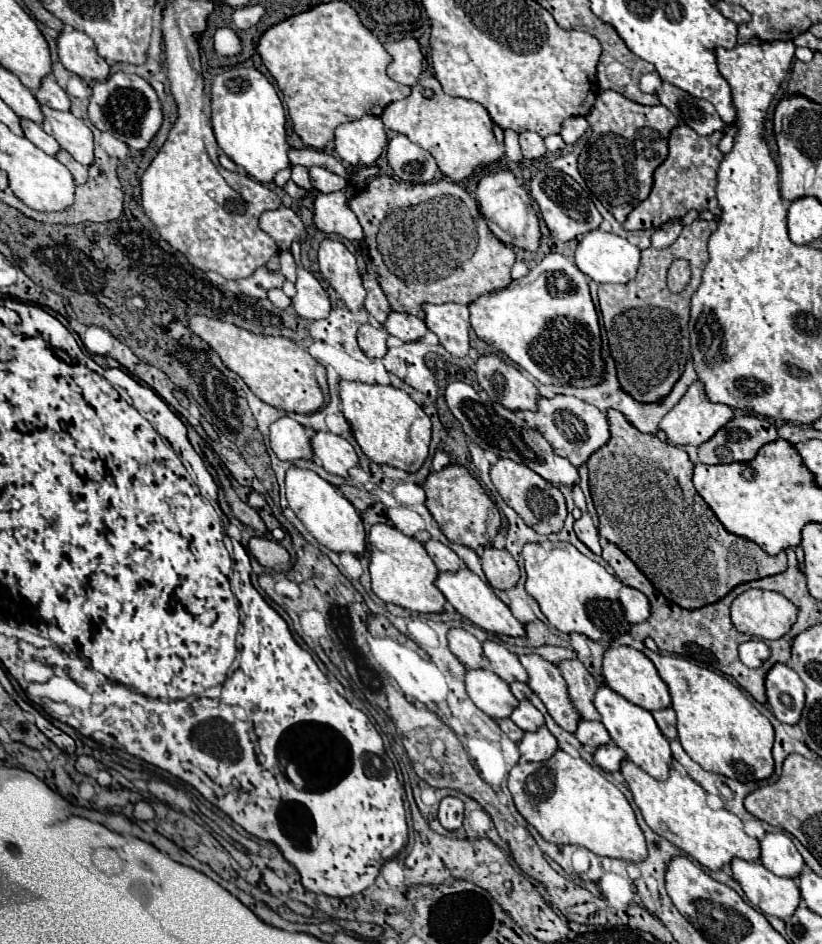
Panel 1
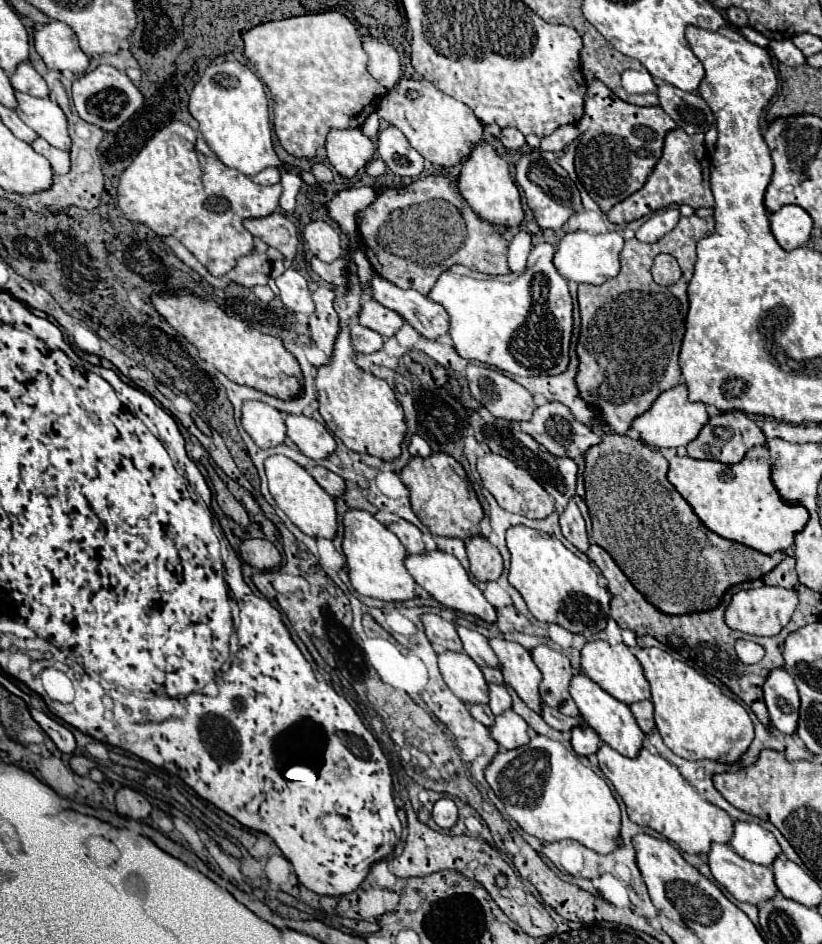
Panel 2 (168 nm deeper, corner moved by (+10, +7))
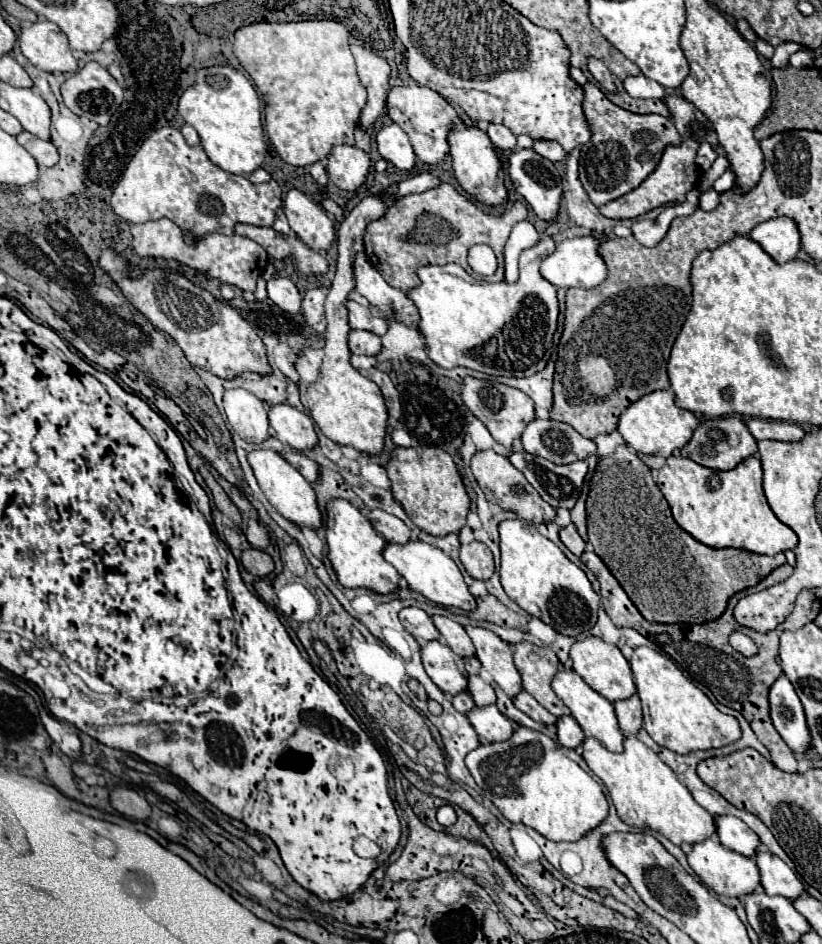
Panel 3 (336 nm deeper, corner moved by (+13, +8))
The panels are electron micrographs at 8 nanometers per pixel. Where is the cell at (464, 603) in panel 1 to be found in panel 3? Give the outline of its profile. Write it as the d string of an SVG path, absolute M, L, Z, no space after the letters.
M407 541L405 545L387 543L383 549L383 557L387 563L391 563L399 571L399 575L409 583L409 587L413 591L427 597L429 601L439 603L443 607L459 607L463 611L473 611L477 607L473 595L469 593L469 589L463 581L459 567L441 549L437 549L429 543L423 543L423 541Z

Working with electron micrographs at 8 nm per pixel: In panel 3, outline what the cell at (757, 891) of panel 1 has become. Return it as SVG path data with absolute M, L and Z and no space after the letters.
M715 835L709 837L709 839L705 839L703 843L695 843L691 847L691 853L687 853L687 861L689 861L689 867L701 879L701 883L707 889L713 889L717 895L739 897L739 895L753 893L759 887L759 873L757 873L755 861L751 857L739 855L739 853L723 847Z

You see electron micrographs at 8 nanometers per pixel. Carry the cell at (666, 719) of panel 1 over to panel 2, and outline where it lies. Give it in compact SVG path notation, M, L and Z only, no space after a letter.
M642 700L642 702L636 702L636 704L630 704L630 710L632 710L638 726L646 734L652 734L652 730L656 730L656 724L654 724L654 706L652 706L650 700Z

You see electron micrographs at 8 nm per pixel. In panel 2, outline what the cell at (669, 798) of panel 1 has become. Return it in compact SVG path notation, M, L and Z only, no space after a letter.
M608 744L598 750L598 762L604 776L614 784L616 792L626 804L628 816L640 826L648 826L660 832L670 842L678 844L688 854L708 854L714 842L732 840L732 818L718 806L704 800L678 772L674 764L664 760L660 754L652 754L646 748L638 758L626 758Z

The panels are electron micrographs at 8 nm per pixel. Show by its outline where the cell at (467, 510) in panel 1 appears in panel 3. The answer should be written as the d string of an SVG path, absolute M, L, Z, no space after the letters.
M393 447L391 461L385 465L393 499L401 503L407 517L429 535L457 533L465 525L471 501L457 473L451 455L439 447Z

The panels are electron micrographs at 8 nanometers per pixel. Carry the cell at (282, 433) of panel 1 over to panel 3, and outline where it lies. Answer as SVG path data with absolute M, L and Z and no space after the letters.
M239 387L229 389L223 393L223 407L229 425L241 439L259 445L269 437L269 419L265 403L253 393Z

